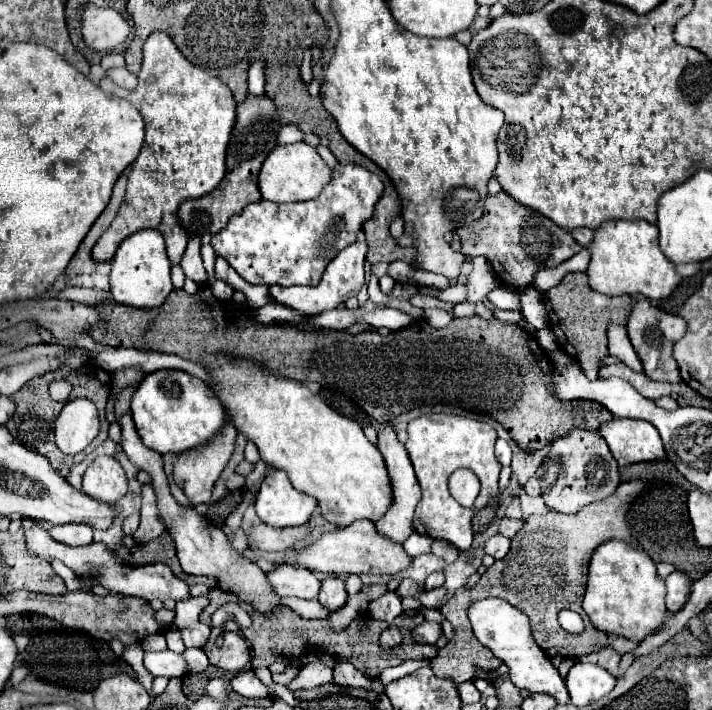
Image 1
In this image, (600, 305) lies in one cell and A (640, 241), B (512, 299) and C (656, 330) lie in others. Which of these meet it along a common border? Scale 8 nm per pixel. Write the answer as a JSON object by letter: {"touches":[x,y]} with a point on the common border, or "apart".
{"A":{"touches":[603,293]},"B":"apart","C":{"touches":[629,314]}}

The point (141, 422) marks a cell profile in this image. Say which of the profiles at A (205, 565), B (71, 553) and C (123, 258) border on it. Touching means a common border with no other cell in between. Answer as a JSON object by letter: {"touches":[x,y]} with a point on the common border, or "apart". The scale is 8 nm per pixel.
{"A":{"touches":[141,438]},"B":"apart","C":"apart"}

